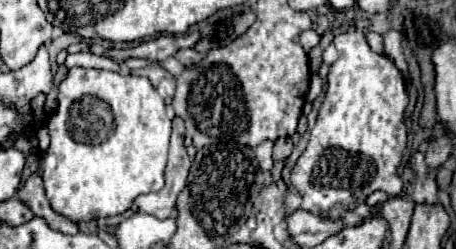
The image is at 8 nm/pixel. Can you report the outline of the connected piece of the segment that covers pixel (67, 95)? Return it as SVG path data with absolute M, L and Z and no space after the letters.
M71 68L69 76L61 82L59 86L59 98L57 98L57 110L53 112L53 116L49 118L49 134L51 134L51 146L45 152L45 160L43 160L43 182L45 182L45 192L47 198L53 206L55 212L67 216L69 220L77 222L77 220L95 220L95 218L107 218L107 216L117 216L123 214L125 210L131 208L133 200L141 194L149 194L149 192L159 192L163 188L163 170L168 160L169 136L171 136L171 120L167 118L165 112L165 102L163 98L157 94L157 90L151 86L151 82L143 76L121 76L117 72L109 72L109 70L93 70L93 68Z

